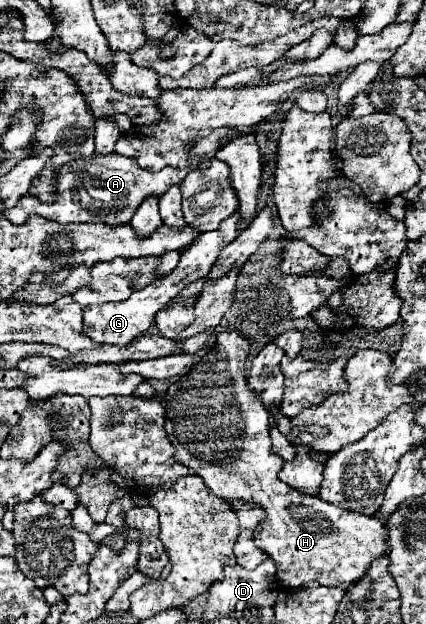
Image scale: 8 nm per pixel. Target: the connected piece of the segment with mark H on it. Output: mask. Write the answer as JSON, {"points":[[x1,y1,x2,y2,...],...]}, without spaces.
{"points":[[220,331,216,335,216,343,218,345,214,345,208,355,202,357,206,359,202,361,206,365,196,365,190,373,172,383,164,395,164,429,170,437,172,447,176,449,176,459,188,469,192,469,196,475,200,475,212,495,228,503,254,503,264,511,266,521,260,529,256,529,254,543,262,551,266,551,268,557,276,563,276,579,282,585,304,585,310,581,318,581,322,585,336,585,348,589,366,573,366,567,374,561,374,557,388,553,388,531,384,523,380,523,376,517,350,513,338,503,328,503,318,495,308,495,278,479,284,461,276,453,272,453,270,417,258,393,248,387,246,379,246,357,250,351,250,343,236,331]]}

